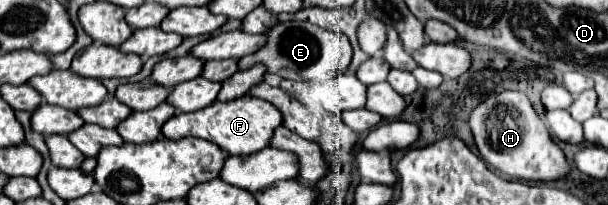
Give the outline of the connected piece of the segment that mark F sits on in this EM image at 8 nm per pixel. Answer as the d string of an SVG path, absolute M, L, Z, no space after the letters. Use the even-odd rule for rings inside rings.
M242 96L230 102L214 102L208 108L190 112L190 114L174 114L164 126L162 134L166 138L184 138L184 136L198 136L204 138L216 146L220 146L228 154L244 156L254 154L268 146L274 130L282 124L282 114L276 106L272 106L266 100L254 98L254 96Z

